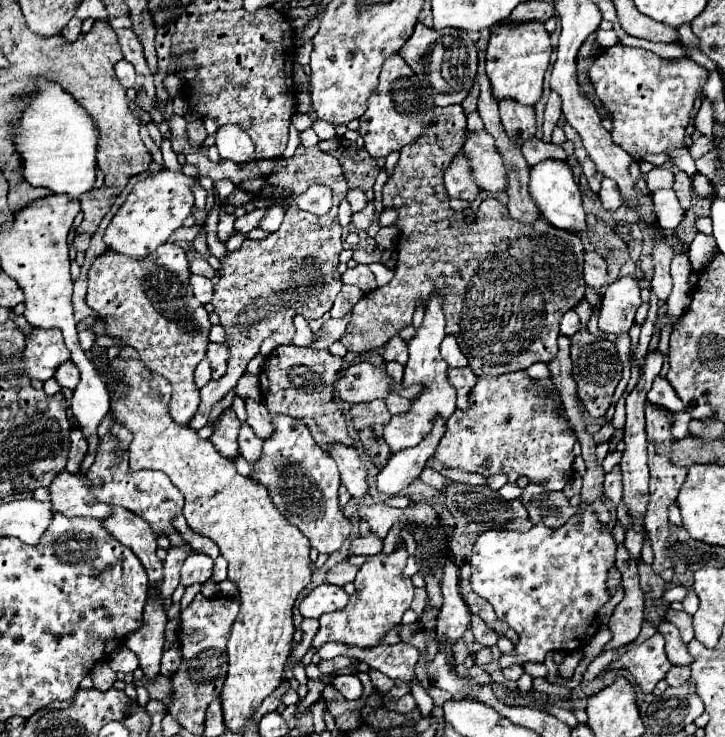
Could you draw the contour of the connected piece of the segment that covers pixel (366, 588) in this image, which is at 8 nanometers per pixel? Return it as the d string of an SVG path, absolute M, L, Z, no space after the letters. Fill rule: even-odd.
M399 546L393 554L385 556L375 554L369 558L367 564L361 566L357 578L355 578L355 588L357 592L349 598L349 606L341 612L325 614L319 620L319 632L313 638L313 648L319 650L325 642L341 642L347 646L357 646L357 648L375 648L383 642L385 634L401 624L401 616L405 610L411 606L413 600L413 584L411 580L401 578L401 570L405 568L407 562L407 552L405 546Z

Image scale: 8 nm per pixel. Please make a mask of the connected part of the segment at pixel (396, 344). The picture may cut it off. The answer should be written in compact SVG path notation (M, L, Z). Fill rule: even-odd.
M401 336L391 338L391 340L387 342L387 346L385 346L383 358L385 358L385 362L395 360L395 362L399 362L399 364L405 366L405 362L407 362L407 342L405 342Z

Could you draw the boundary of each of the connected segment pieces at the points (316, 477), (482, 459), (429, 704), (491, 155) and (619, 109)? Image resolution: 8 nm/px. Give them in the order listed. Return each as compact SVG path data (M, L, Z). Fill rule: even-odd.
M275 416L273 418L275 424L275 432L271 438L265 440L263 444L263 456L259 462L255 462L255 472L253 472L253 480L257 480L261 486L265 486L271 494L273 504L277 506L277 510L281 514L285 514L285 518L289 522L293 522L295 526L299 526L299 530L309 538L311 546L319 550L319 554L333 554L335 550L339 550L343 546L343 542L349 538L349 530L351 524L349 520L343 516L343 512L339 510L339 500L337 500L337 488L339 488L339 470L335 460L323 452L311 438L309 428L289 416Z
M523 370L505 374L501 378L479 378L477 386L473 386L473 396L469 396L469 404L471 408L467 412L455 410L447 422L447 434L437 446L435 456L447 468L477 472L481 476L519 472L531 482L547 486L547 490L563 490L563 486L573 478L575 432L567 418L557 410L553 396L547 390L541 390L537 382L531 380Z
M413 682L413 690L415 690L415 692L411 692L411 694L413 694L413 698L417 700L417 706L419 706L423 718L429 718L429 716L431 716L431 710L435 708L431 696L425 692L425 688L423 688L419 682Z
M485 130L469 132L463 152L473 166L473 178L477 178L477 184L485 192L507 192L509 182L503 158L499 156L495 140Z
M617 44L613 48L607 48L589 70L591 82L595 86L595 92L599 100L605 104L605 108L611 112L613 120L613 142L623 146L635 160L641 162L645 154L661 154L667 152L669 146L681 146L687 138L687 126L689 126L689 114L693 110L695 98L705 86L707 70L699 64L695 64L691 58L685 60L665 60L655 56L649 50L643 48L631 48Z

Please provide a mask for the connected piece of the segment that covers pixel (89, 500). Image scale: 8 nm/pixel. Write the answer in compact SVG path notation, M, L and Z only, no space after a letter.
M63 472L59 474L51 490L51 502L53 512L59 512L63 516L87 516L87 518L109 518L113 514L113 508L109 504L101 504L91 492L89 492L89 480L79 474Z

